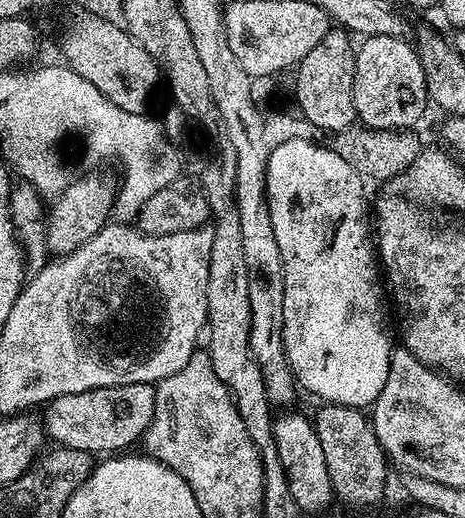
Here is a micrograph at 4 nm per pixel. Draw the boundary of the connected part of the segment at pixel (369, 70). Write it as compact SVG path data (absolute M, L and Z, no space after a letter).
M398 34L363 38L355 51L353 108L356 119L371 130L411 130L422 120L423 113L429 107L425 68L421 68L418 49L412 43L410 46L405 39Z

